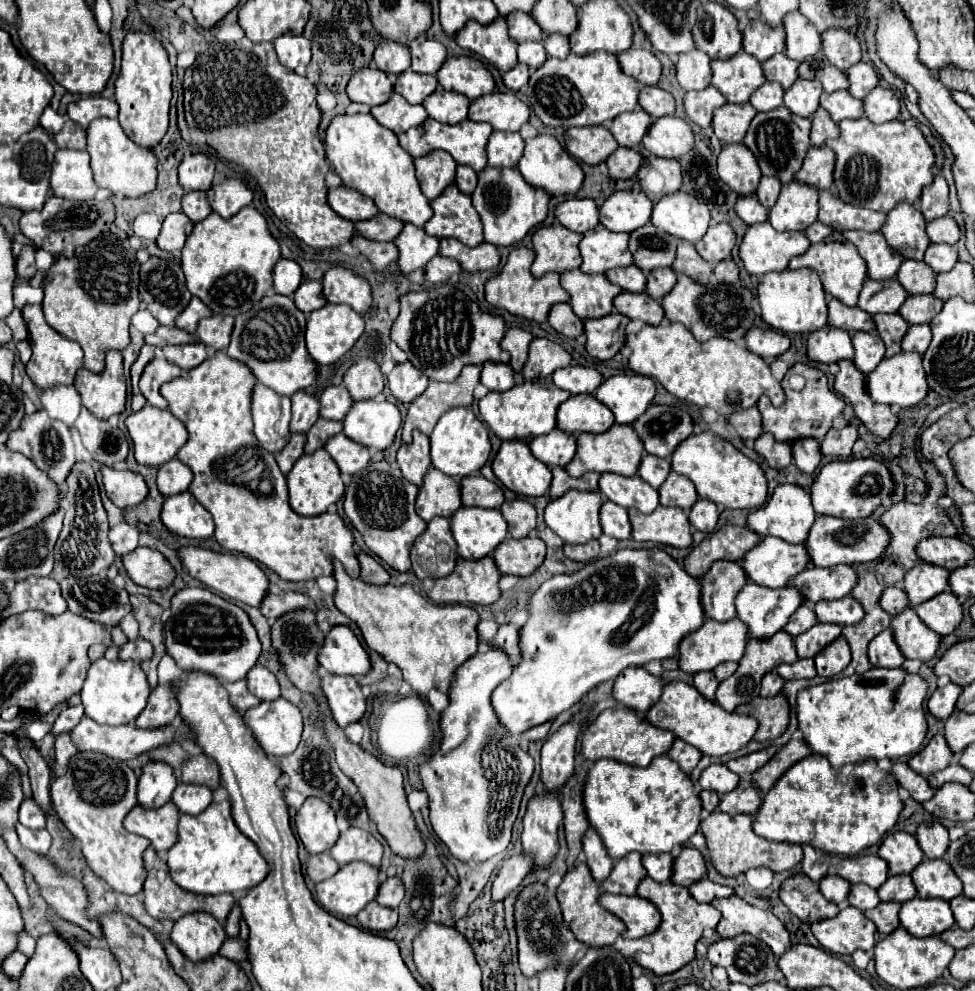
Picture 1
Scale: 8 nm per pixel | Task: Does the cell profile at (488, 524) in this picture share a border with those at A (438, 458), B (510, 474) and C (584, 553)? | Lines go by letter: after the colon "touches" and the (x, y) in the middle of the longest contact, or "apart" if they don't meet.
A: apart
B: apart
C: apart

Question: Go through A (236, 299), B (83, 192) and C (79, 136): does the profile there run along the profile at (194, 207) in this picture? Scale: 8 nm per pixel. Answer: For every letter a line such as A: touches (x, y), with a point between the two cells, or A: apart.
A: touches (203, 218)
B: apart
C: apart

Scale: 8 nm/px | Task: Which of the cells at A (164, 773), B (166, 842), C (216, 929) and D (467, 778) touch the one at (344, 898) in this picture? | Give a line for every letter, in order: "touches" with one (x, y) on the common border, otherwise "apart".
A: apart
B: apart
C: apart
D: apart

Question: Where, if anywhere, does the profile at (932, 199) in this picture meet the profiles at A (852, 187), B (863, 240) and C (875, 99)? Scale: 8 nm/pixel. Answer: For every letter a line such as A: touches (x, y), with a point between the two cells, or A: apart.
A: touches (925, 186)
B: apart
C: apart

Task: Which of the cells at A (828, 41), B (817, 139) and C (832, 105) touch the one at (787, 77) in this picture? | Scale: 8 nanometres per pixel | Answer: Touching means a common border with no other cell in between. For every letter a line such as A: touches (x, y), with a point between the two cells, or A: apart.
A: apart
B: apart
C: apart

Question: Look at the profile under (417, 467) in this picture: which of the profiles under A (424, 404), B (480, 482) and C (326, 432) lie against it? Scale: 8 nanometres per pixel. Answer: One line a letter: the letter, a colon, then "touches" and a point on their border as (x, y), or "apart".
A: touches (412, 435)
B: apart
C: apart

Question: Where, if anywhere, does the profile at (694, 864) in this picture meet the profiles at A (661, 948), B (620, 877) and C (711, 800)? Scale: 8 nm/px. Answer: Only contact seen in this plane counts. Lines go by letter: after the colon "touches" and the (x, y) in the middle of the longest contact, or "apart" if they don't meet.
A: touches (679, 884)
B: apart
C: apart

